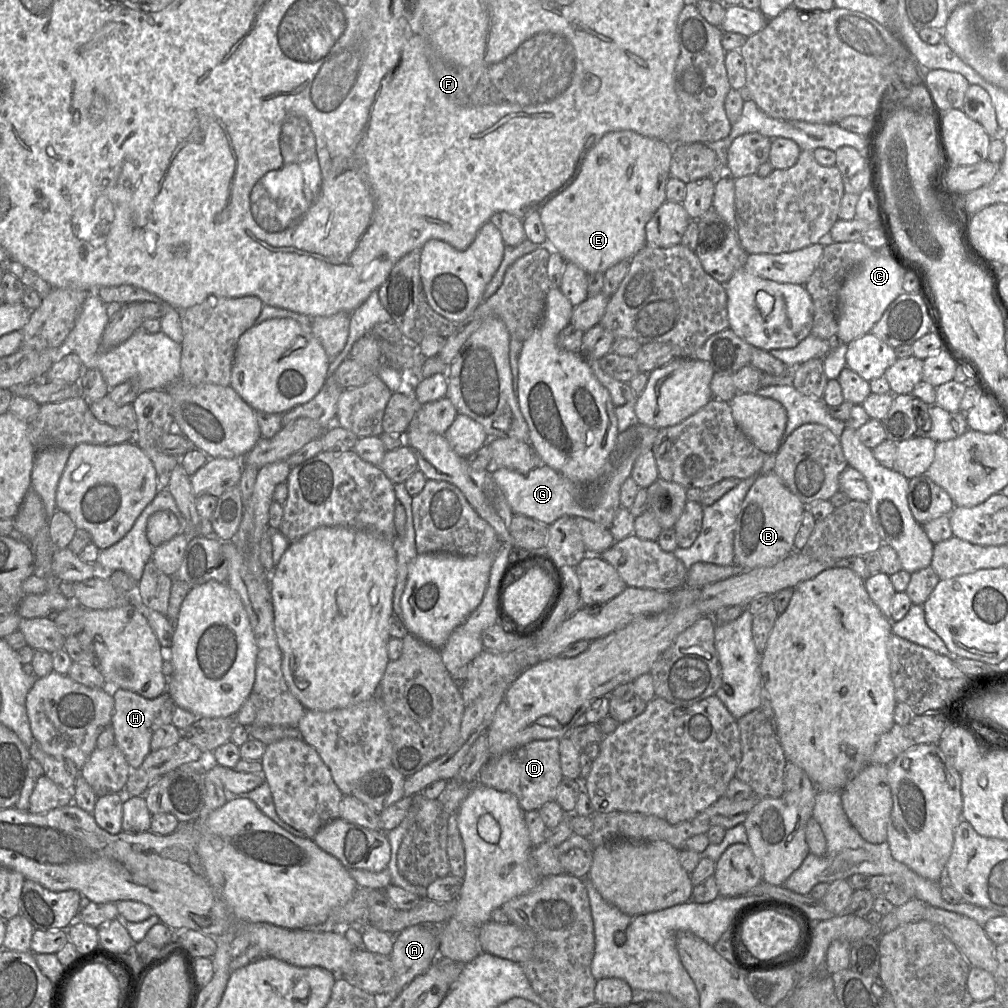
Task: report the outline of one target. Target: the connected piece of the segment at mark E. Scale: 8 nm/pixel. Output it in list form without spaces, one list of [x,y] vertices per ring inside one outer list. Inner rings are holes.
[[[622,130],[609,132],[605,134],[599,142],[593,146],[583,159],[580,172],[577,179],[562,193],[555,196],[548,203],[546,203],[539,211],[540,220],[544,227],[546,234],[546,245],[548,245],[553,251],[559,253],[566,262],[572,262],[582,268],[587,274],[602,272],[605,273],[607,269],[613,265],[630,259],[636,255],[646,243],[645,226],[647,222],[652,218],[657,209],[665,202],[666,199],[666,184],[670,178],[670,163],[672,159],[671,144],[666,141],[649,138],[642,136],[636,132],[630,130]]]

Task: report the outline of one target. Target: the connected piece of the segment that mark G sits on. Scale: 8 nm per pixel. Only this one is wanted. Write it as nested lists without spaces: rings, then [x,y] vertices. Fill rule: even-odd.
[[[637,422],[619,432],[601,474],[590,482],[571,481],[544,464],[526,473],[493,468],[493,478],[503,490],[514,514],[524,515],[547,525],[563,516],[580,516],[610,529],[615,514],[621,507],[621,486],[631,476],[637,458],[652,449],[658,431],[659,429]]]

